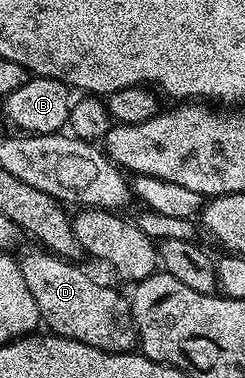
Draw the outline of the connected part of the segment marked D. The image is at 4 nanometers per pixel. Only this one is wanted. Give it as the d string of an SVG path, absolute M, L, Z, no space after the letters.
M40 251L21 256L18 264L43 324L48 324L52 328L49 330L57 337L68 337L71 341L81 341L95 349L106 349L110 353L129 352L138 341L129 298L99 285L78 266L56 257L60 255Z

